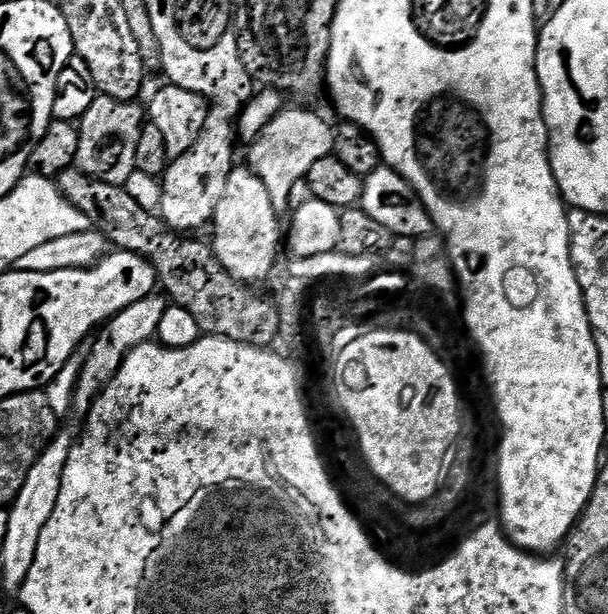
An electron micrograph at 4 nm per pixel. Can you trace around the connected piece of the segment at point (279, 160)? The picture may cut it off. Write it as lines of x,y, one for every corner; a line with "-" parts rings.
284,108
261,131
261,135
250,146
250,168
254,169
265,187
269,187
269,199
273,199
275,208
283,211
288,208
287,200
293,183
306,178
309,167
317,159
332,156
335,147
335,134
332,126
327,126
323,117
310,113
307,109

